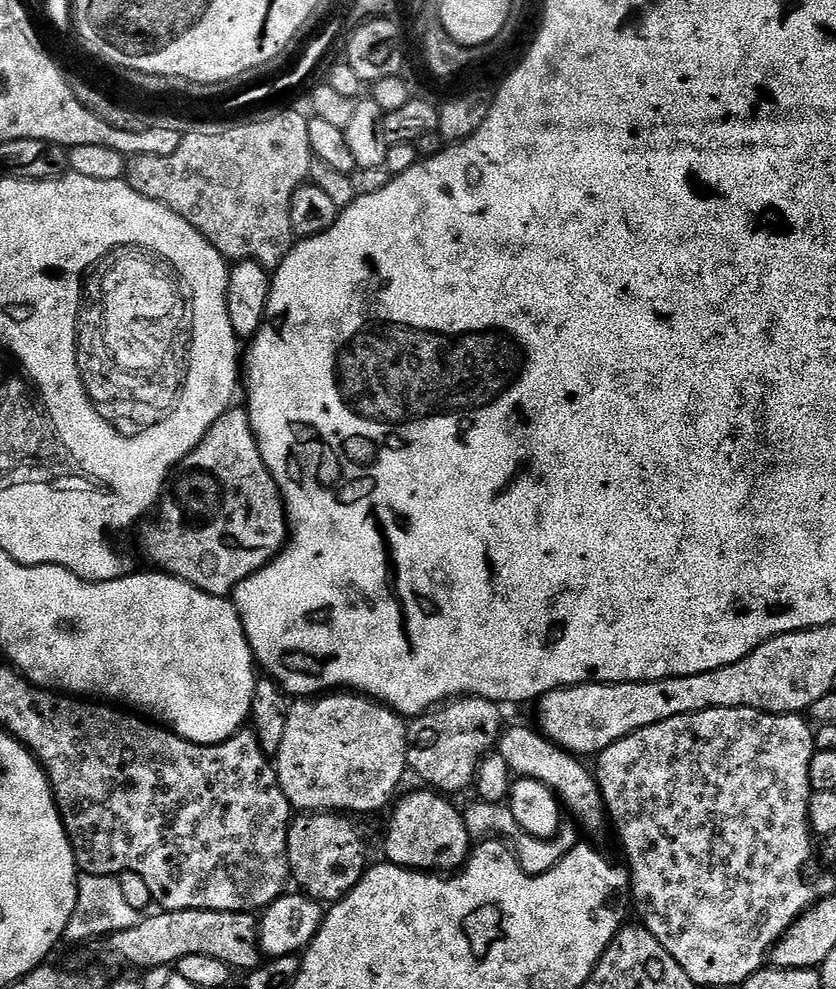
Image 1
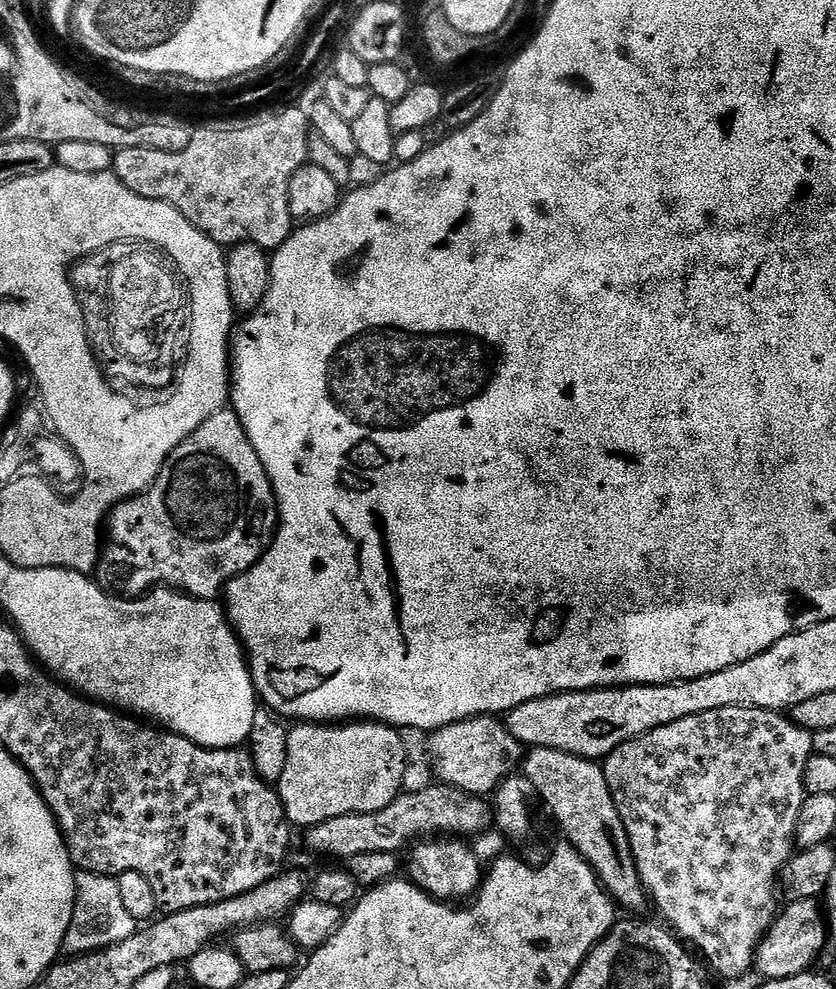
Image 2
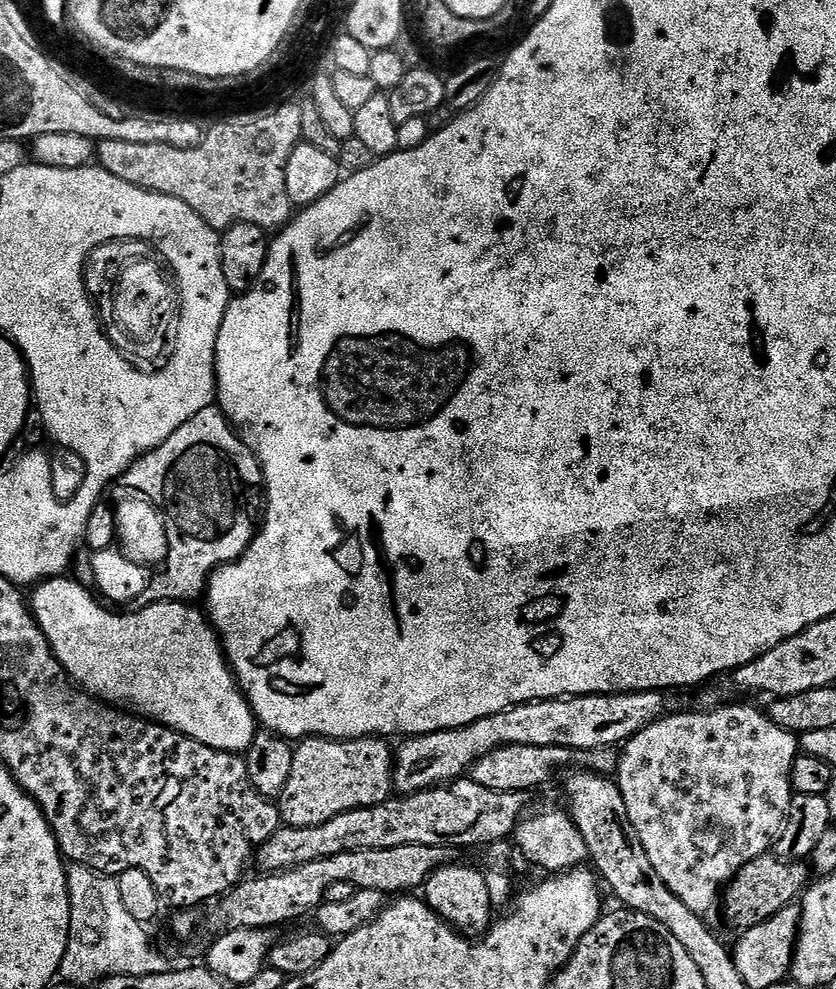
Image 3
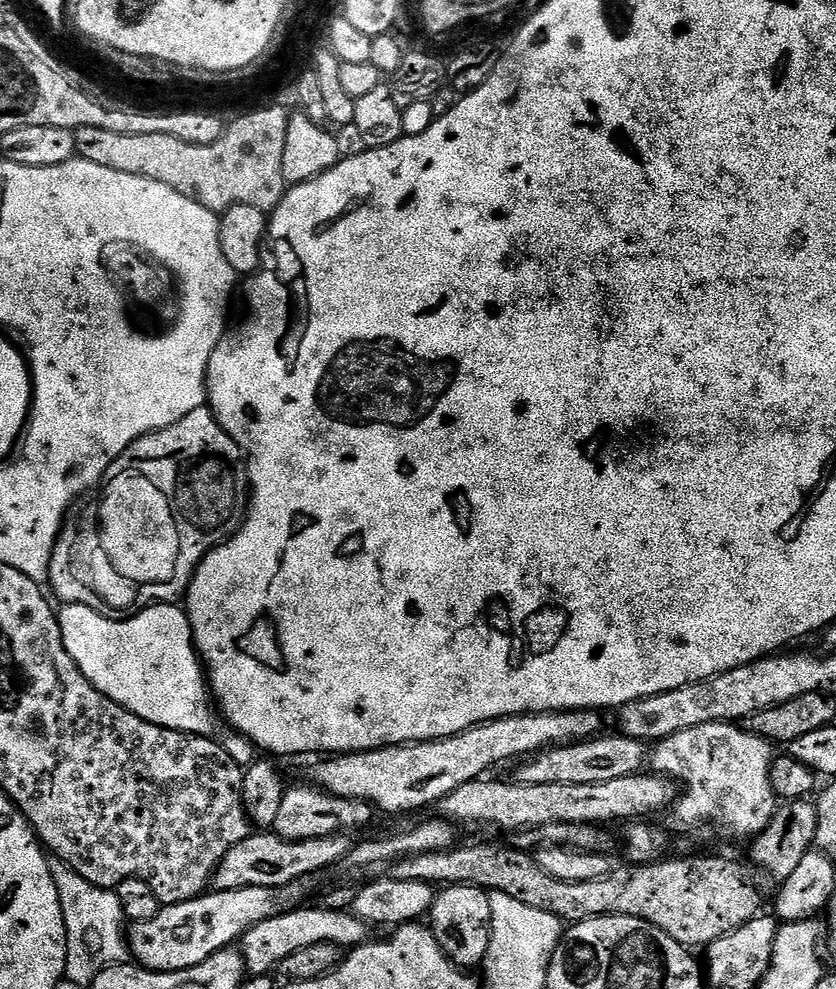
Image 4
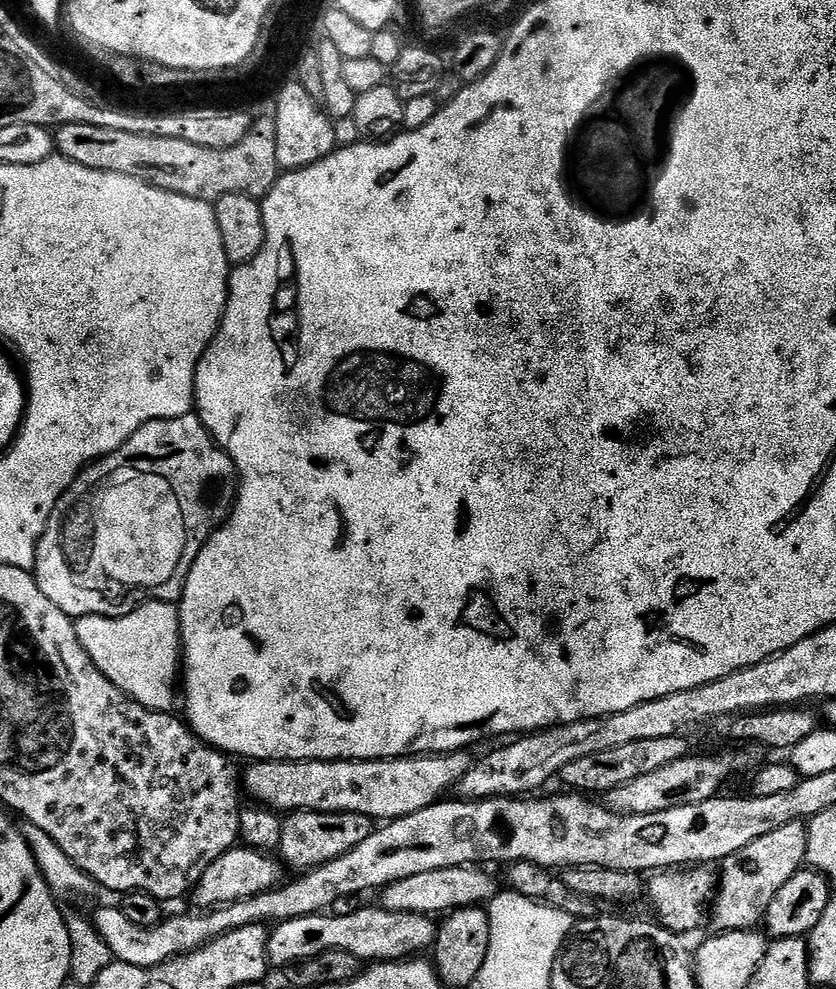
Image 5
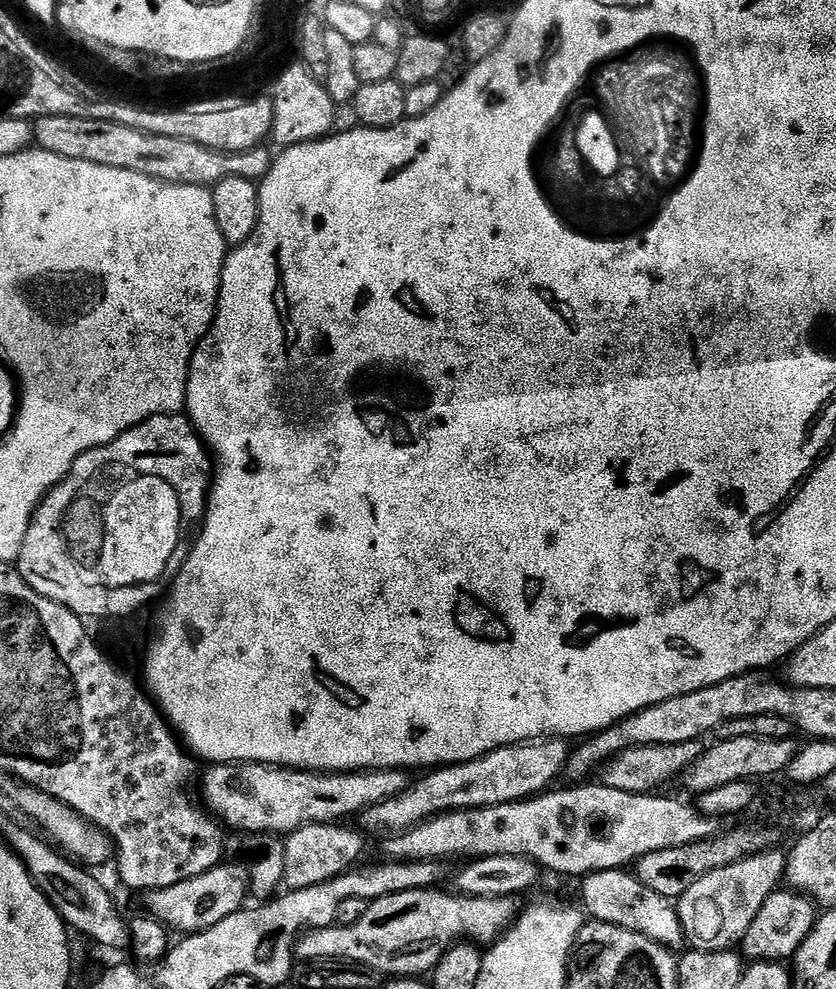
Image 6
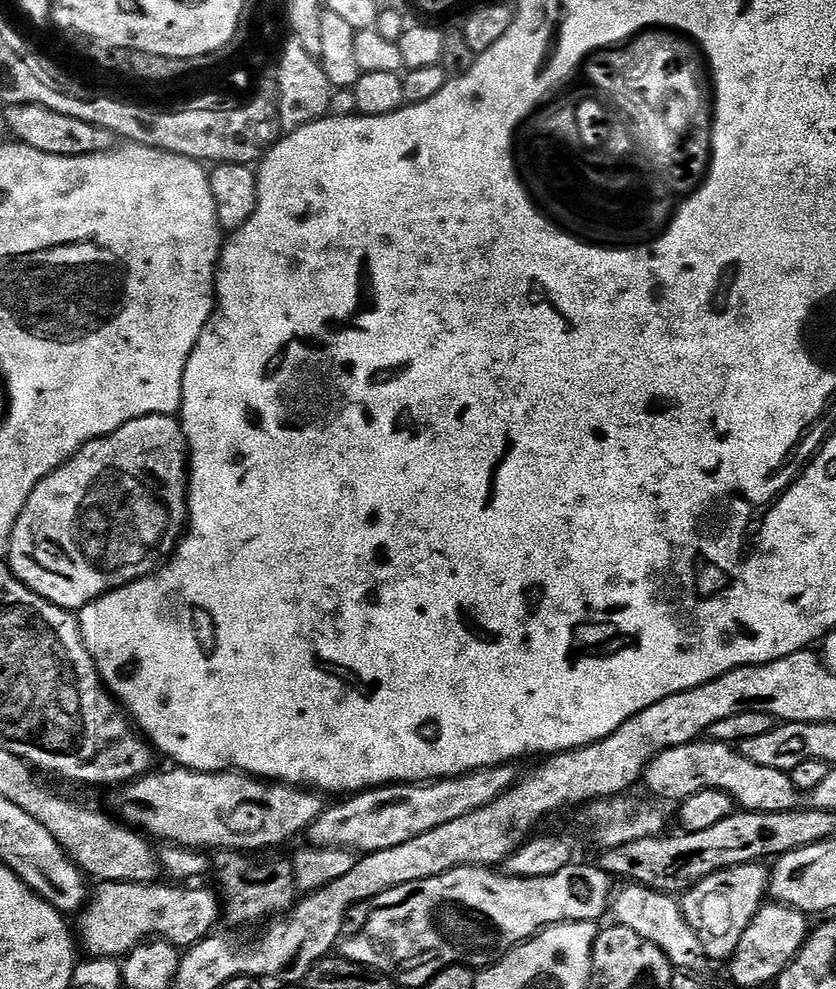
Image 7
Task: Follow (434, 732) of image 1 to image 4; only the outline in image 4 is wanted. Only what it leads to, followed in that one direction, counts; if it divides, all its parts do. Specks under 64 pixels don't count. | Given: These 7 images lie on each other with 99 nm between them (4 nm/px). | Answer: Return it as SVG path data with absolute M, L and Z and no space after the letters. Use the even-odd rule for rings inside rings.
M600 734L591 740L581 740L575 744L551 746L525 759L519 765L521 768L517 770L516 776L514 775L515 783L547 786L570 782L570 786L586 786L590 782L611 782L614 778L635 776L649 763L650 748L645 741L623 734L604 735Z

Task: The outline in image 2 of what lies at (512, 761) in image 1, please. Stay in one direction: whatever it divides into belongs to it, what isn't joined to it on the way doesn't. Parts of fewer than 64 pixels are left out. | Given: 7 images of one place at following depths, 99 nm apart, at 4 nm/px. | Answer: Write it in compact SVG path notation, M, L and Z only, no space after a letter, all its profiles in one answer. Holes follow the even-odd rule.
M528 748L522 761L522 772L533 784L535 795L544 799L553 818L560 823L563 839L571 843L580 857L596 871L601 887L623 911L624 908L628 911L625 913L643 913L640 911L649 907L650 897L638 874L634 850L630 850L630 838L626 826L622 826L618 806L614 806L603 767L586 756L575 756L553 748Z

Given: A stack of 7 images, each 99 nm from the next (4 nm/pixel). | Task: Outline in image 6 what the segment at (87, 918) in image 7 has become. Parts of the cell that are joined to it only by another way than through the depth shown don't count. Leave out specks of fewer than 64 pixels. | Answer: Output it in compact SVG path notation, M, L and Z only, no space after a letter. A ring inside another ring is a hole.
M221 866L211 868L194 878L186 878L178 882L178 886L168 886L162 890L154 890L143 897L147 915L159 921L165 929L173 933L191 934L205 932L210 926L218 926L222 918L230 918L230 914L239 912L245 907L246 880L232 868Z

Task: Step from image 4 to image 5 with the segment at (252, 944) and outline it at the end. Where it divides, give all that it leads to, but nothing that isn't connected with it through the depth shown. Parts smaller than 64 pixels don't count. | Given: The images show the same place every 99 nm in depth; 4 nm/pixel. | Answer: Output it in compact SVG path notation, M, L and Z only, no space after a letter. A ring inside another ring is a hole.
M361 906L354 914L345 916L317 914L281 920L268 933L268 962L283 970L289 964L297 964L300 960L314 958L335 948L346 950L365 962L416 958L435 945L437 927L437 921L429 915L398 913L381 906Z

